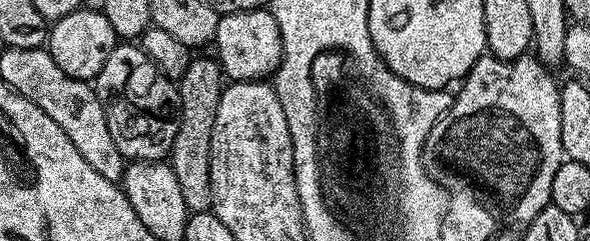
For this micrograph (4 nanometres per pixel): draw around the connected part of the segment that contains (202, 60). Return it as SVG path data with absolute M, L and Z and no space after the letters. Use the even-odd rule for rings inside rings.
M197 55L193 58L190 66L186 66L186 74L182 74L178 82L180 125L178 134L174 134L170 163L174 170L174 178L178 178L178 187L182 190L182 199L186 201L189 213L207 212L212 207L210 138L214 134L214 118L218 114L218 102L226 87L226 77L220 69L219 60L208 56Z

